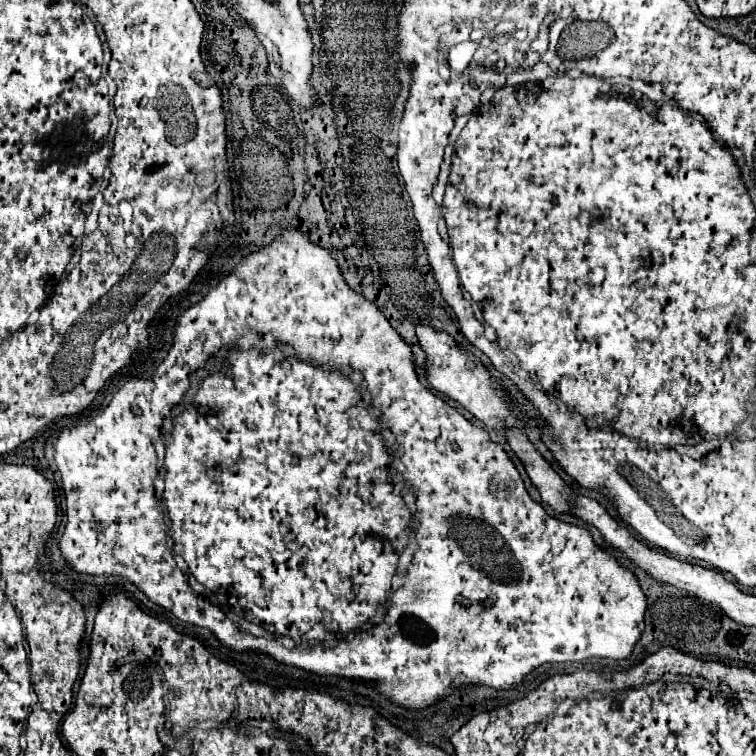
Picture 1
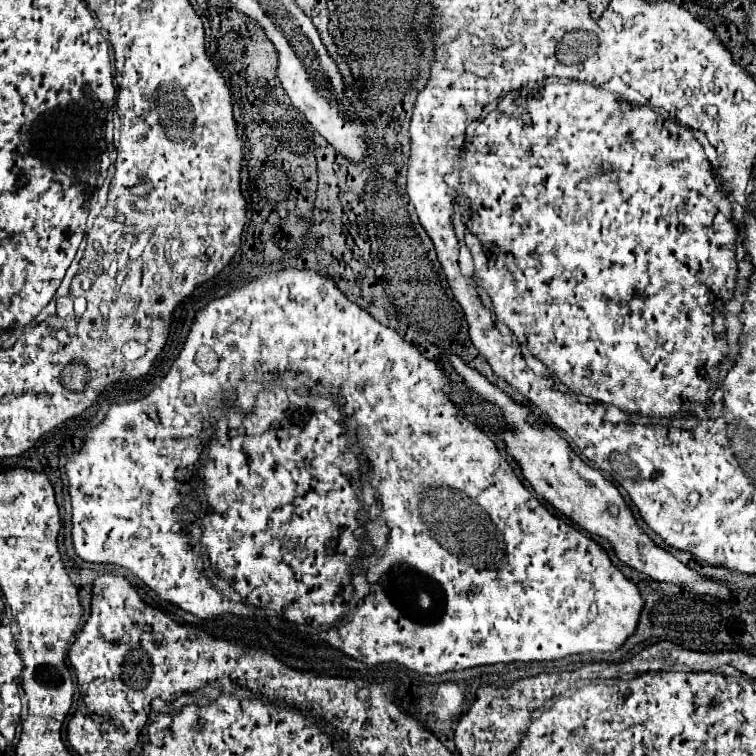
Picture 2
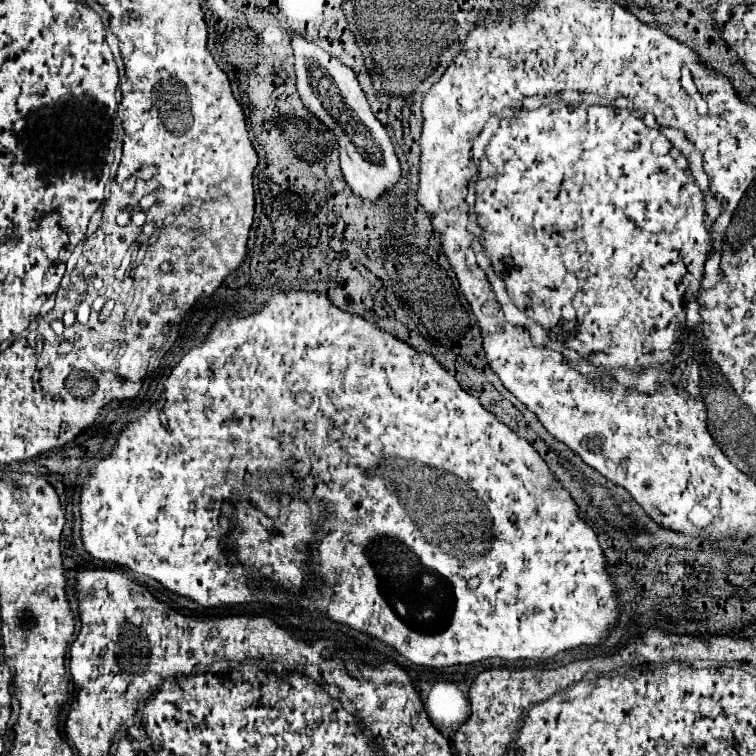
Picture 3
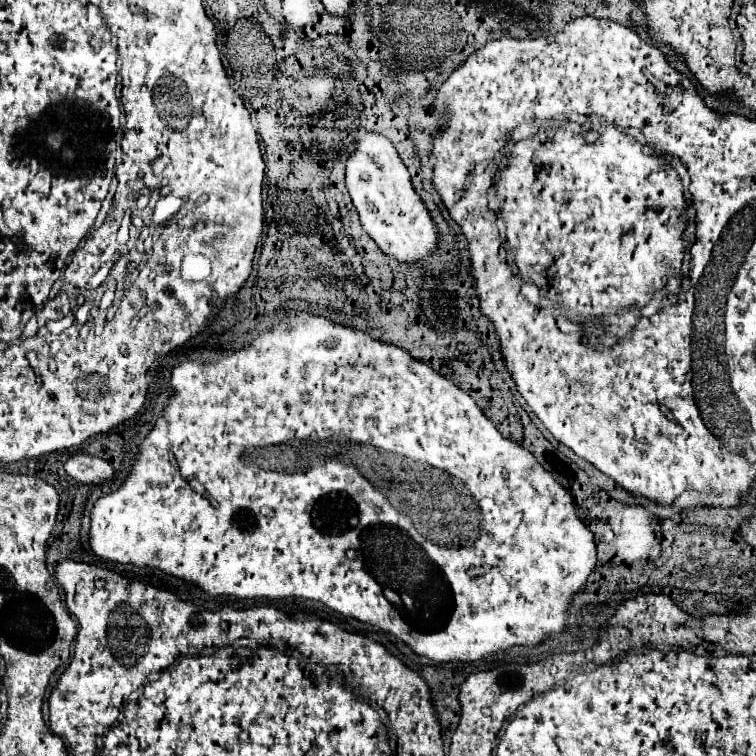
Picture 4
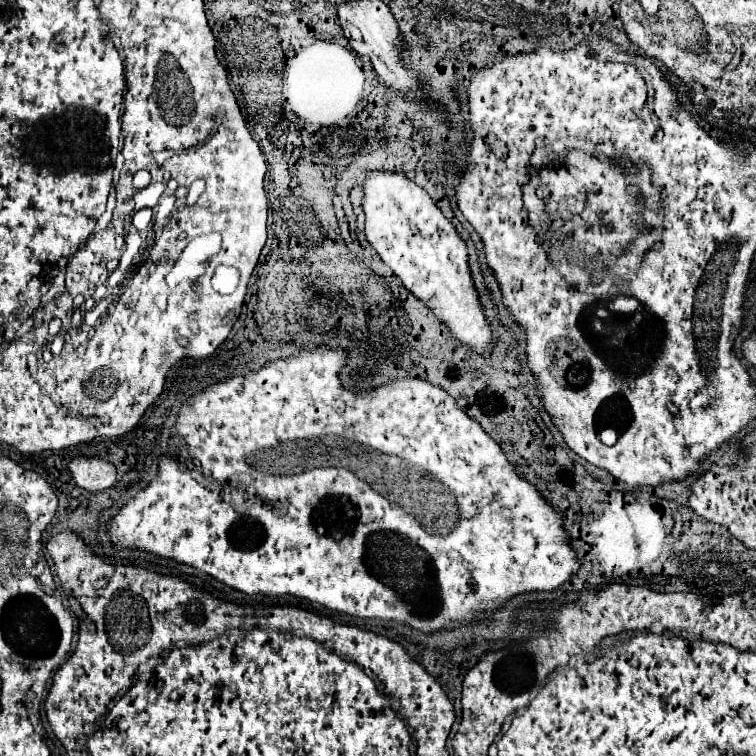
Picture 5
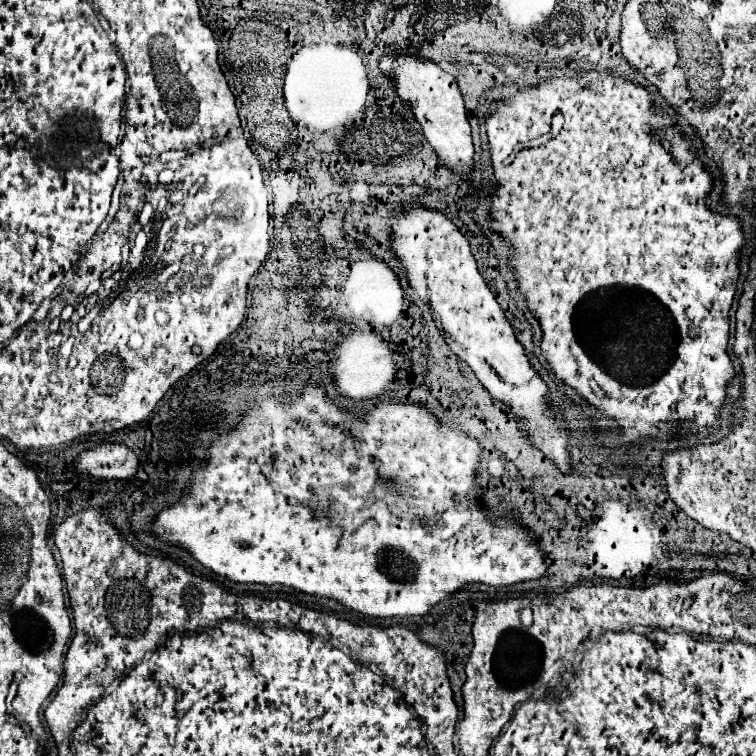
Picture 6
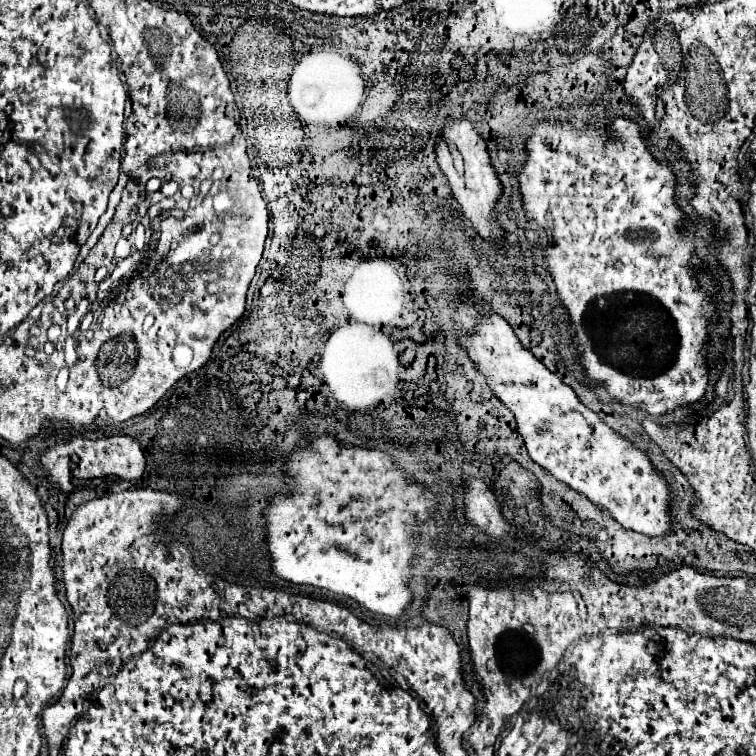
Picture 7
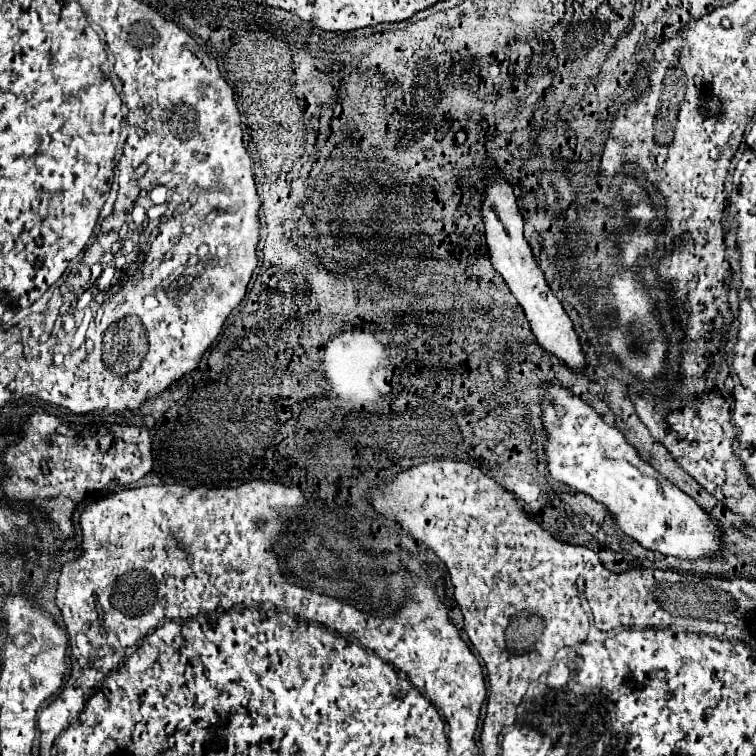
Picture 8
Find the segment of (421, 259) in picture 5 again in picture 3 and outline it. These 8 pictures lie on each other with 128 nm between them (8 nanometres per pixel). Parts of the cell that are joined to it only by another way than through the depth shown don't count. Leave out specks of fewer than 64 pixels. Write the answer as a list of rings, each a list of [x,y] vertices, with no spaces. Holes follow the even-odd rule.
[[[290,32],[290,44],[294,50],[296,92],[308,112],[312,112],[330,132],[336,134],[344,180],[356,196],[370,202],[378,200],[384,190],[392,188],[392,182],[400,178],[402,168],[386,128],[376,120],[364,98],[356,74],[328,52],[322,52],[322,48],[306,36]]]

